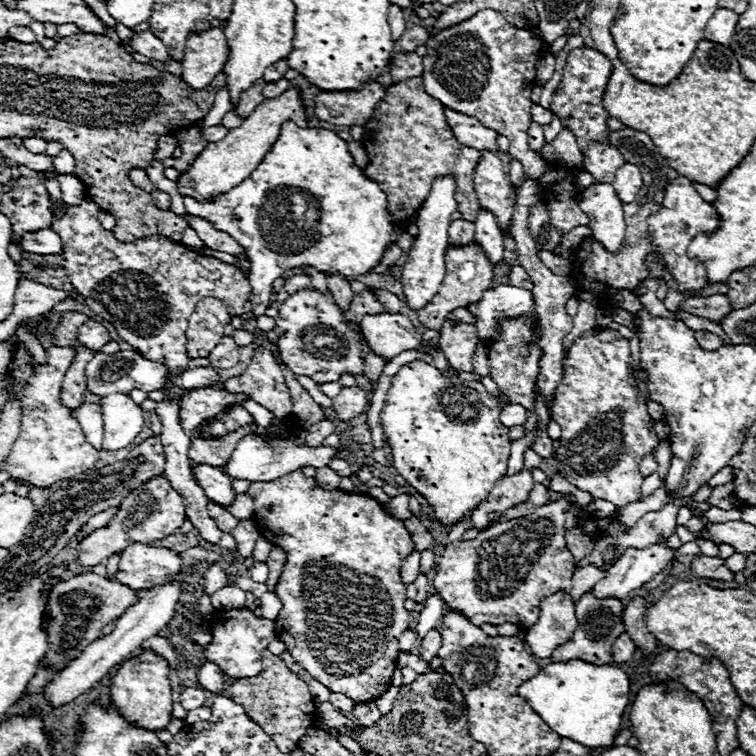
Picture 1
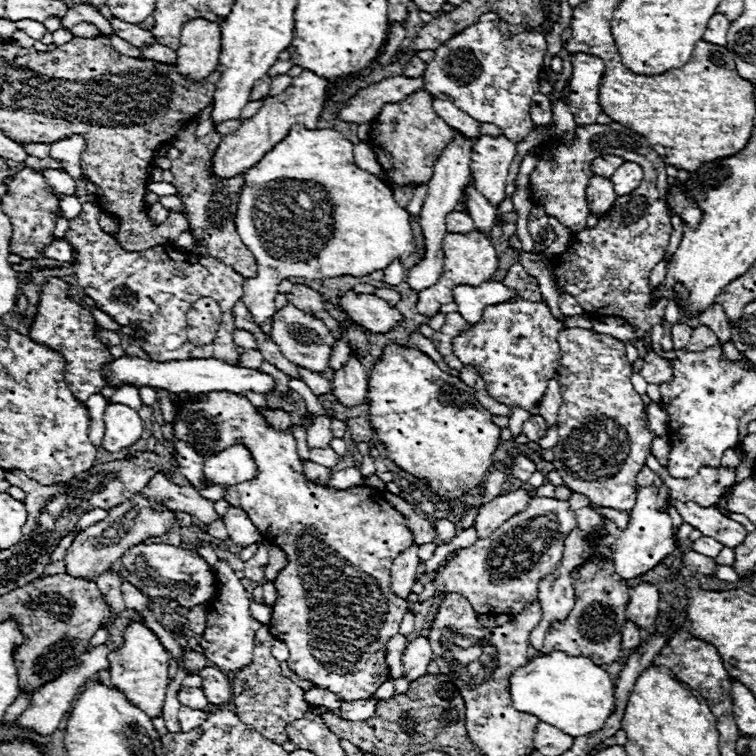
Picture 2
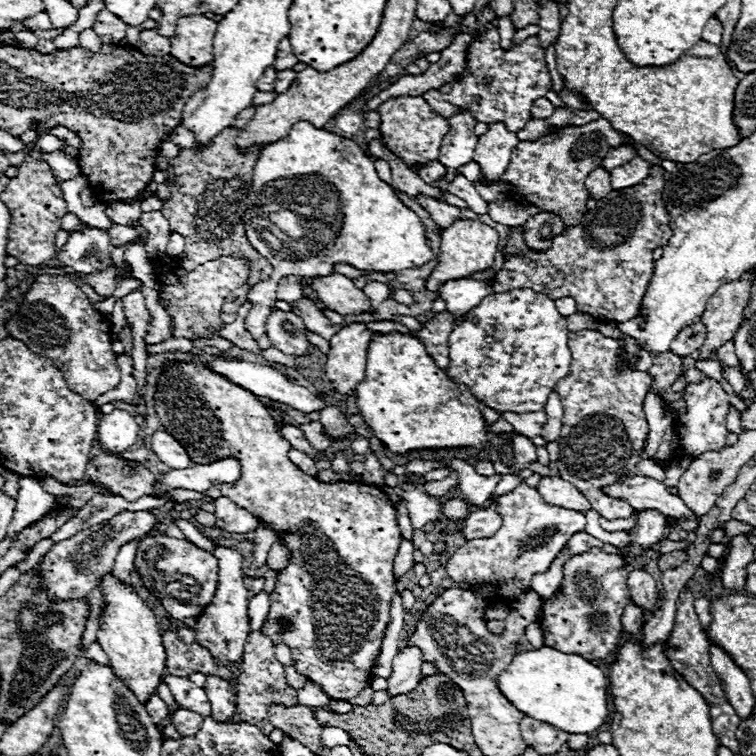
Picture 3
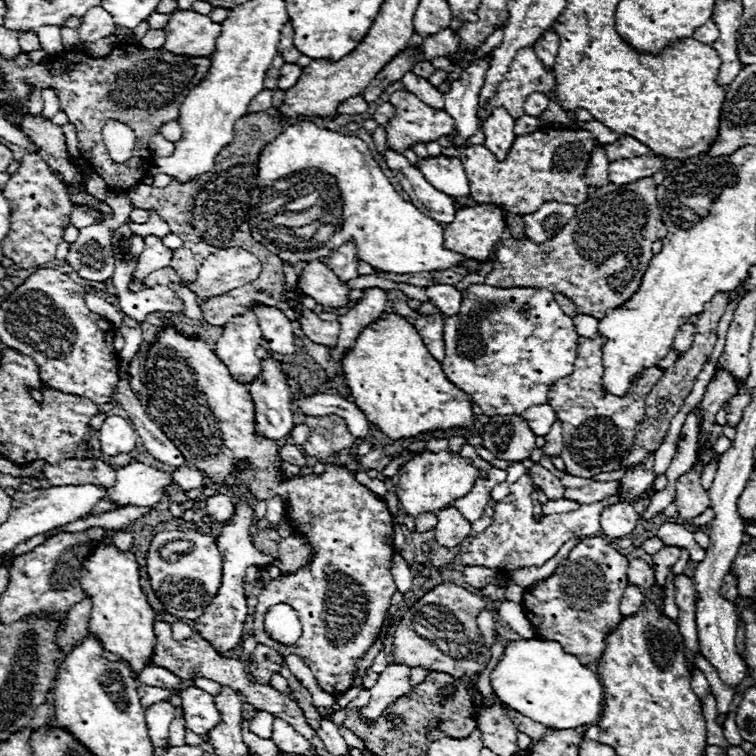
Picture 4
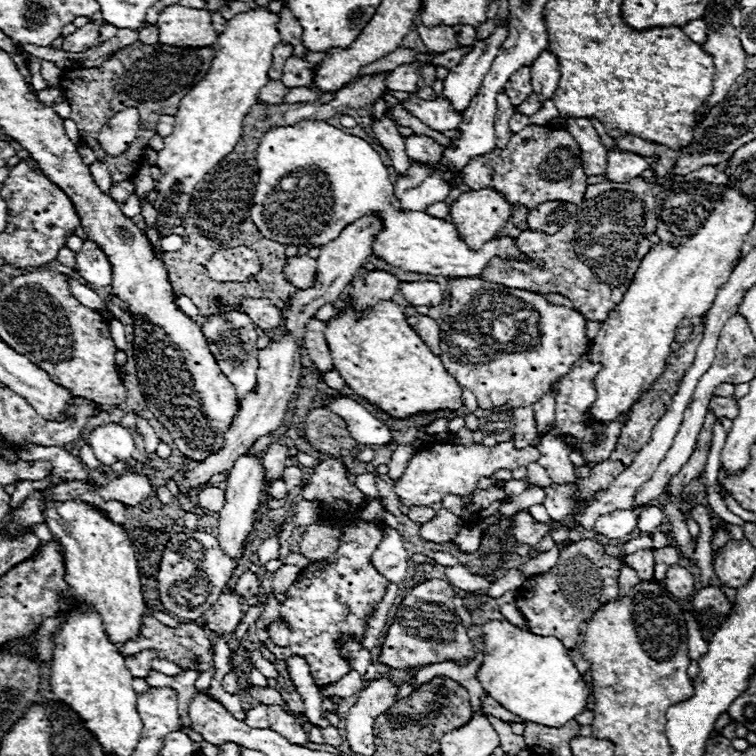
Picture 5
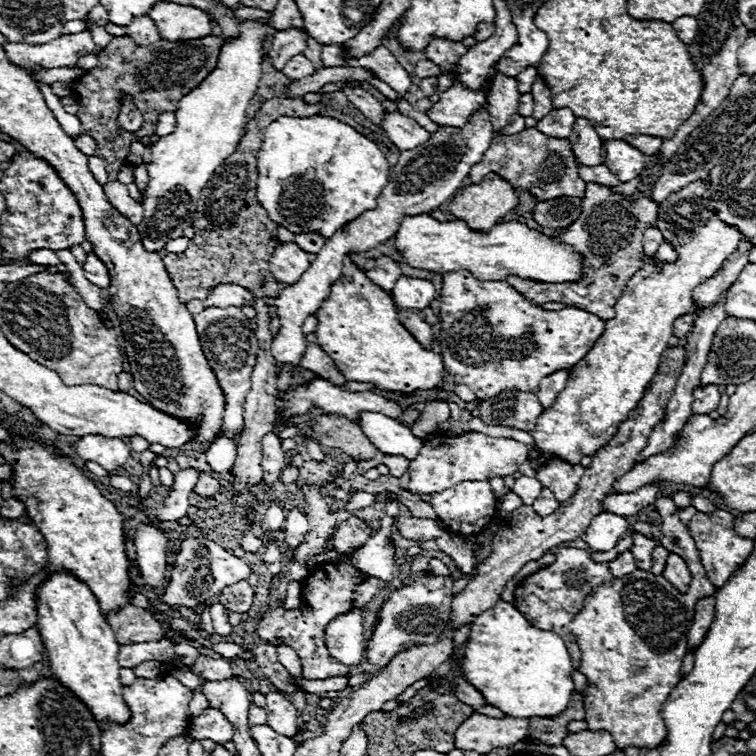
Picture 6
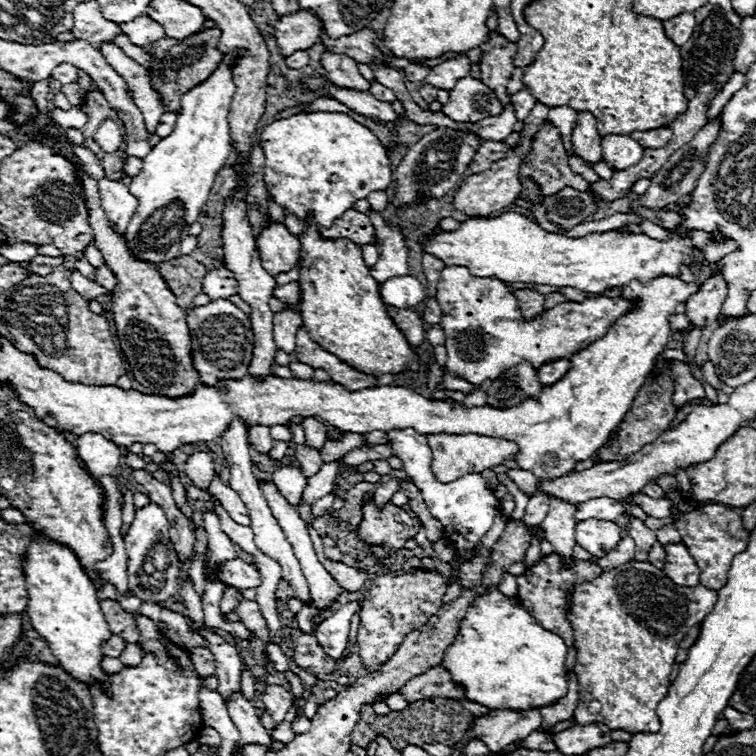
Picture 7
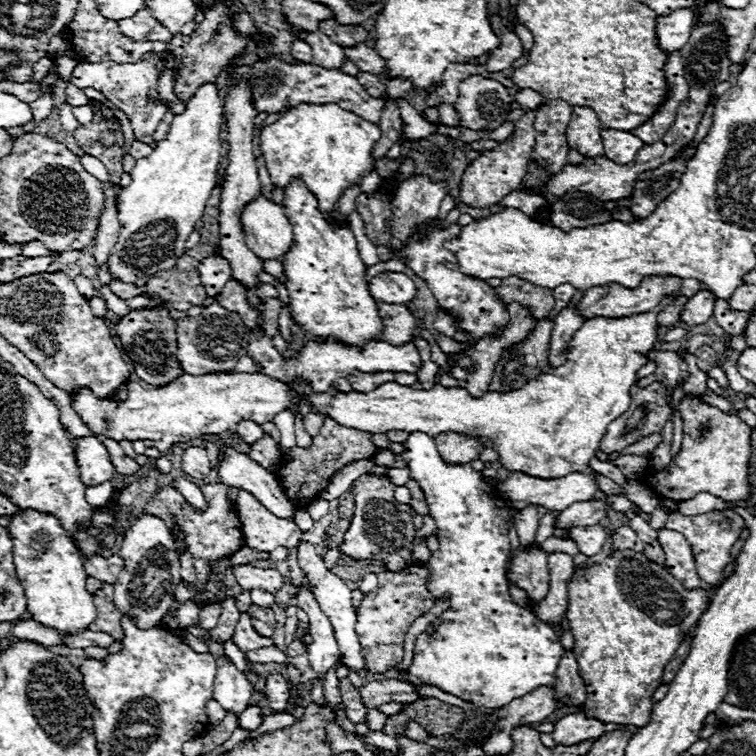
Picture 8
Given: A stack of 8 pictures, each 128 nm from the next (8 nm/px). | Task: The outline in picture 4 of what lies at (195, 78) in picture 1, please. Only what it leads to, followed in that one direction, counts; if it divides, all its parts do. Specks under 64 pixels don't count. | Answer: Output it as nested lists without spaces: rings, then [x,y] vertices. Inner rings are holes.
[[[174,10],[164,28],[166,50],[186,56],[212,56],[220,24],[212,22],[206,14],[192,10]]]

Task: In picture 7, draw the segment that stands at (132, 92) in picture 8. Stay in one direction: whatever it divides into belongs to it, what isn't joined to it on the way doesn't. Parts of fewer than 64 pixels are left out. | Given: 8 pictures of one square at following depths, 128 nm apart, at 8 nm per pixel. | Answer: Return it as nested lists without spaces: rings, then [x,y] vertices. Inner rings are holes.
[[[62,62],[58,64],[54,70],[52,70],[52,78],[62,82],[62,84],[70,84],[70,82],[78,82],[78,68],[76,66],[70,66],[68,62]]]

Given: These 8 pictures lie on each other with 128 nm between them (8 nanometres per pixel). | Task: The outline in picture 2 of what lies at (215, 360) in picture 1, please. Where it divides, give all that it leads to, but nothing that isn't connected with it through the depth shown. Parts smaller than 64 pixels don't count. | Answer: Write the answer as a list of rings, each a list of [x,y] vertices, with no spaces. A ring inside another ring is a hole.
[[[96,202],[82,204],[80,214],[70,220],[64,236],[74,246],[76,264],[72,264],[78,284],[98,304],[102,312],[112,316],[120,326],[144,328],[148,332],[142,348],[154,360],[182,360],[182,358],[220,358],[236,364],[238,346],[232,340],[234,322],[232,306],[242,298],[244,278],[216,258],[196,258],[180,252],[174,246],[154,246],[142,252],[126,252],[116,238],[106,234],[98,224],[102,208]],[[198,298],[214,298],[222,310],[222,326],[216,340],[206,346],[194,346],[186,338],[186,314]]]

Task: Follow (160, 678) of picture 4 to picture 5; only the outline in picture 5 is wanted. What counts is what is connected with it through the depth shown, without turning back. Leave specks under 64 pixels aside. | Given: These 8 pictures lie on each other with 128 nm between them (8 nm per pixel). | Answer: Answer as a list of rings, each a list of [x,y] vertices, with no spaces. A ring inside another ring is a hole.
[[[142,650],[134,656],[126,656],[126,668],[136,678],[146,678],[146,674],[150,670],[150,660],[154,660],[154,658],[158,658],[156,650]]]

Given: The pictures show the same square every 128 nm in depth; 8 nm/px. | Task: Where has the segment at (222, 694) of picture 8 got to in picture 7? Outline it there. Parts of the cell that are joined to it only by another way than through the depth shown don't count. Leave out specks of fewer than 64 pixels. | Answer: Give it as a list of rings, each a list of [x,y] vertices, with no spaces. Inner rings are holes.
[[[240,694],[232,696],[228,702],[228,714],[234,722],[234,726],[240,732],[240,744],[268,744],[270,750],[280,750],[284,744],[282,742],[272,742],[270,740],[270,732],[266,732],[260,724],[260,718],[254,714],[256,706],[252,700],[246,700]]]

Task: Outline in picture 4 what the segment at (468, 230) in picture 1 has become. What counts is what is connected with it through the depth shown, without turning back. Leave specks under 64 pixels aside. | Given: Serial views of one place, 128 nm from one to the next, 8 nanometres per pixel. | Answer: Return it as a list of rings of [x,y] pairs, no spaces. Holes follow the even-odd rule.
[[[386,148],[384,156],[386,156],[388,168],[394,172],[394,176],[402,184],[404,192],[410,196],[412,204],[418,210],[422,210],[426,216],[430,216],[442,224],[450,224],[454,220],[456,204],[448,194],[442,194],[440,190],[430,186],[424,180],[424,176],[420,174],[420,170],[414,168],[404,154],[398,154],[396,150]]]

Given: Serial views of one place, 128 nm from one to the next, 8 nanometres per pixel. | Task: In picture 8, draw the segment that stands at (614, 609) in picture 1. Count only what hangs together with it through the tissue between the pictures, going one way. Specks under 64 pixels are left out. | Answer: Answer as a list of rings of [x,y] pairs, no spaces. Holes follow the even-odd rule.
[[[534,544],[516,550],[508,570],[508,582],[522,588],[530,604],[538,604],[548,592],[548,554]]]

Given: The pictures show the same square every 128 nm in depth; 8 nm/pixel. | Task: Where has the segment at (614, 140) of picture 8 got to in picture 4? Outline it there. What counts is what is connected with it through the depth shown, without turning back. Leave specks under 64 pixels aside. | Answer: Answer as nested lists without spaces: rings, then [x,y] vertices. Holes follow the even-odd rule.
[[[638,156],[638,158],[620,158],[610,162],[610,182],[612,184],[628,184],[640,178],[656,174],[664,166],[664,158],[660,156]]]

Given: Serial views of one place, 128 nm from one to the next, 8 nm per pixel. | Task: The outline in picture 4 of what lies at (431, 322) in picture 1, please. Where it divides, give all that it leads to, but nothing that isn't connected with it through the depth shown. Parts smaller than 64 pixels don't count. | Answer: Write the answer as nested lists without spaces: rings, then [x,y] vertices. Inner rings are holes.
[[[492,202],[490,204],[464,206],[464,208],[460,208],[456,212],[454,222],[446,224],[446,228],[444,228],[444,242],[446,242],[448,250],[464,254],[466,258],[484,262],[484,260],[488,260],[494,254],[494,248],[500,242],[500,236],[502,236],[504,228],[506,228],[506,222],[504,222],[504,214],[502,214],[500,206],[496,206]]]

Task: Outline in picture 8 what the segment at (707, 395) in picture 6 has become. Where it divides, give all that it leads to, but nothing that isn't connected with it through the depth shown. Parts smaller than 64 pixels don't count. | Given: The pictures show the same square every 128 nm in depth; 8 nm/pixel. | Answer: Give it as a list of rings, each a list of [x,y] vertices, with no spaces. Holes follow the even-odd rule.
[[[650,350],[650,354],[646,354],[650,360],[656,362],[658,370],[656,376],[660,380],[666,380],[666,384],[670,386],[670,392],[676,388],[678,380],[686,382],[688,378],[688,366],[684,360],[678,358],[676,352],[668,352],[668,350]]]

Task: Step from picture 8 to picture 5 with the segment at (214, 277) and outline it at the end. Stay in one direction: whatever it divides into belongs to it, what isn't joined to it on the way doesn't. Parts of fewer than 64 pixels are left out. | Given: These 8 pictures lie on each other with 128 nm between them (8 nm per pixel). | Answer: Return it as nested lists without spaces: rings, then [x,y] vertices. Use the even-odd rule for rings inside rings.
[[[244,296],[240,302],[240,310],[248,314],[250,320],[264,332],[272,332],[282,326],[282,312],[276,306],[272,306],[266,298]]]

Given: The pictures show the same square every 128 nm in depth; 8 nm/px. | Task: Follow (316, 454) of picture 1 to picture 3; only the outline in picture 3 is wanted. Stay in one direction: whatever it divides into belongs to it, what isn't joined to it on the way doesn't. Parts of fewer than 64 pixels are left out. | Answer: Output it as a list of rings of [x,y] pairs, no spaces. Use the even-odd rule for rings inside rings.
[[[224,458],[212,464],[196,464],[186,470],[170,470],[162,474],[152,486],[156,498],[164,498],[174,488],[206,492],[214,484],[236,482],[240,478],[240,464],[234,458]]]

